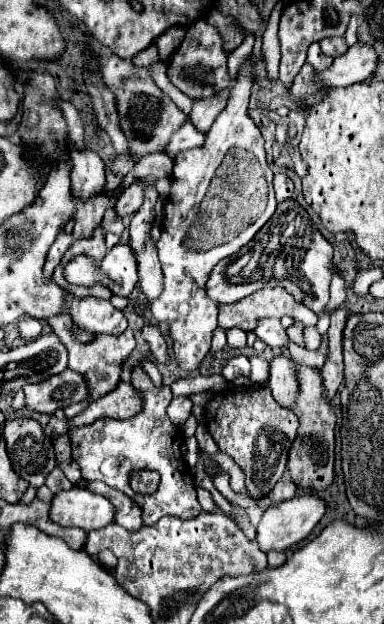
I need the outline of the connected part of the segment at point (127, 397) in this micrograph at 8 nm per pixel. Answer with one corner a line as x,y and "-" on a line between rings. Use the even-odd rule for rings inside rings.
119,381
119,385
111,393
93,401
85,411
81,411
75,419
71,419
69,427
71,425
89,425
101,417
129,419
129,417
141,413
141,407
143,407
143,395
137,393
137,389
129,381

